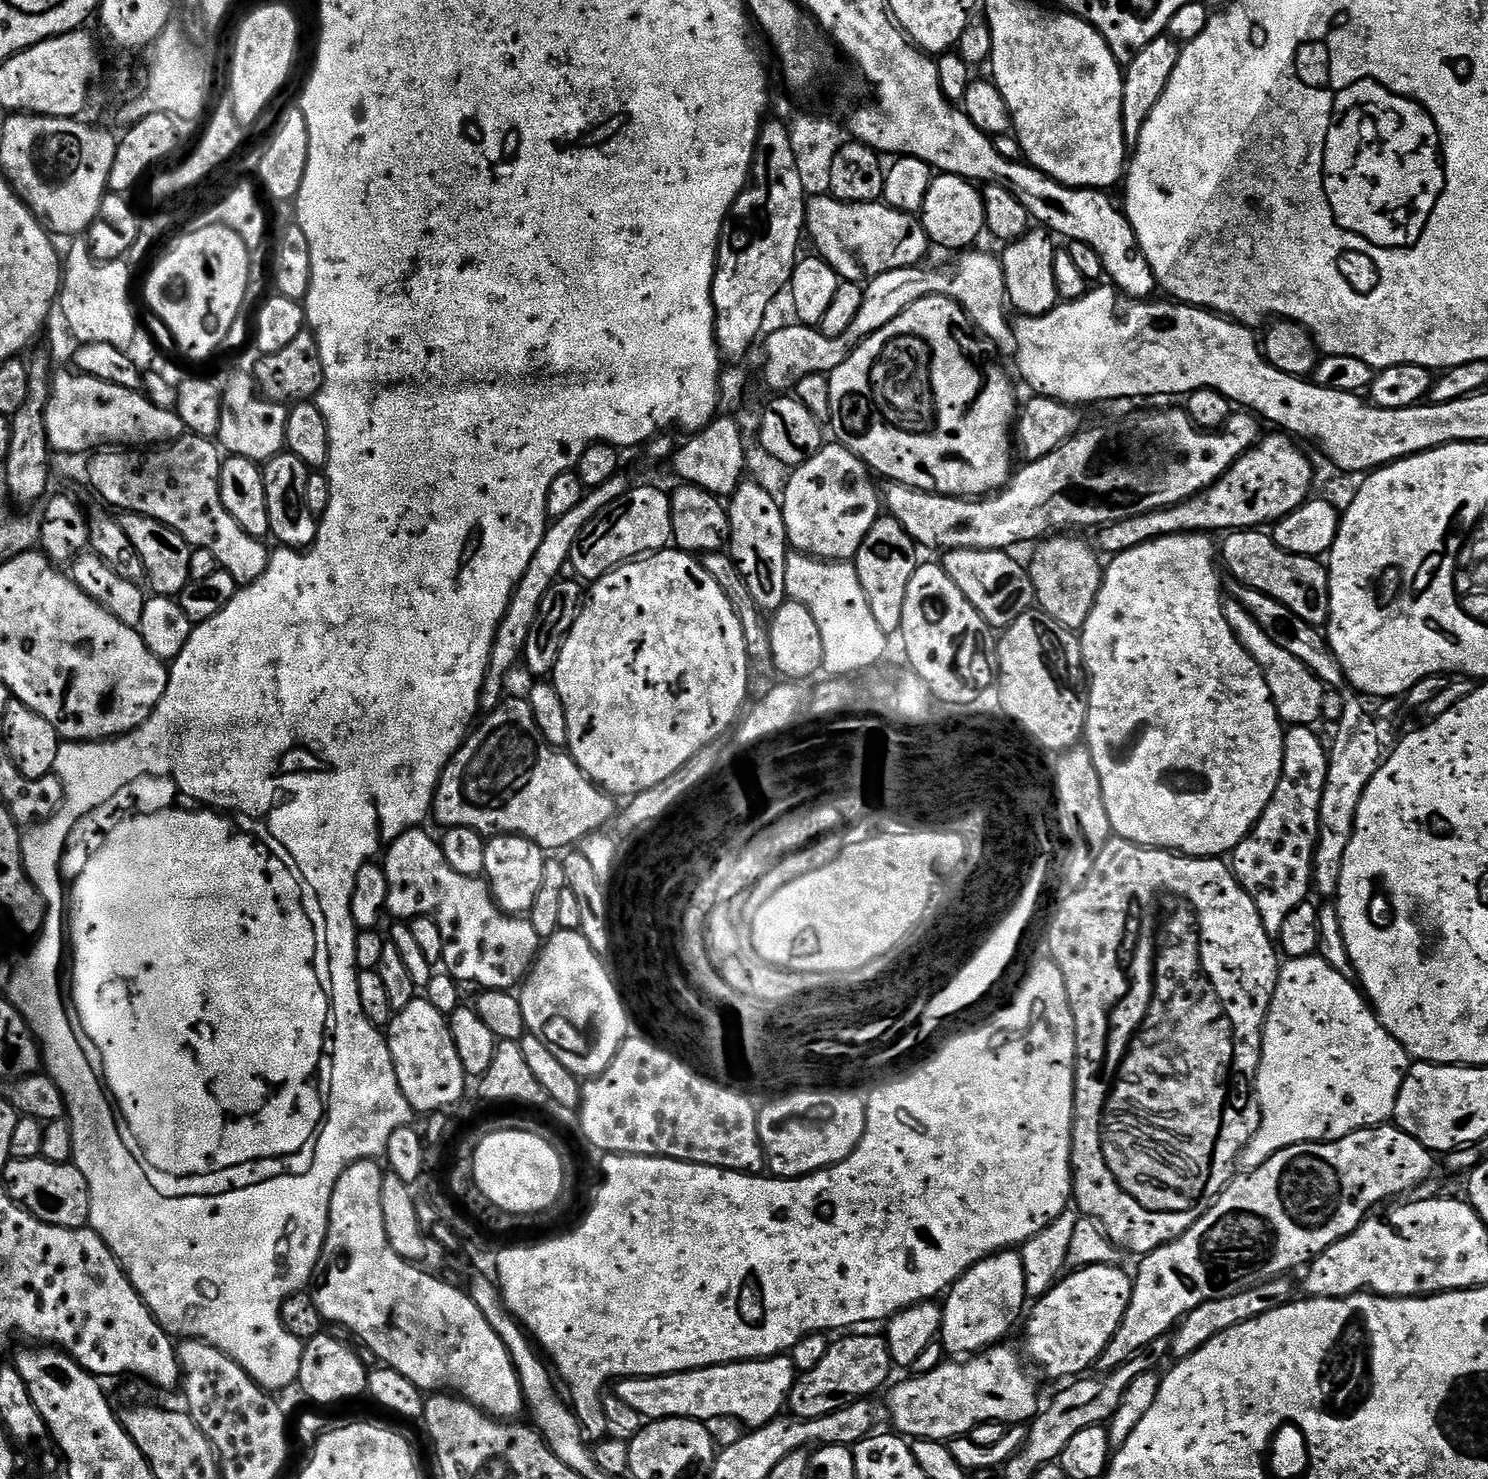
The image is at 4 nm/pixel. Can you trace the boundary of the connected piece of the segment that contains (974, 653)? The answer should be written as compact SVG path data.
M921 563L906 586L906 606L902 606L902 626L899 639L904 639L911 671L937 701L944 704L972 704L998 676L996 663L997 641L992 640L991 624L970 606L966 594L950 582L939 563Z

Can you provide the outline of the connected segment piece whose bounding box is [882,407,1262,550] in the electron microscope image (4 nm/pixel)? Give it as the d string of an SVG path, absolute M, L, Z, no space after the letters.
M1183 407L1152 408L1149 412L1132 412L1129 416L1122 417L1121 420L1110 421L1109 424L1096 424L1093 428L1085 427L1083 430L1077 432L1076 435L1071 436L1065 444L1058 446L1050 454L1046 454L1046 458L1029 460L1023 465L1025 468L1017 467L1014 475L999 492L993 492L979 498L940 496L936 492L920 492L917 488L911 488L905 484L889 483L887 485L888 489L886 487L883 489L882 500L886 505L887 515L893 516L904 527L906 534L910 534L910 538L916 541L921 549L940 548L939 550L947 550L949 548L981 548L982 550L1012 550L1015 549L1015 544L1024 544L1027 540L1036 542L1045 534L1052 534L1057 530L1072 530L1076 528L1092 528L1091 530L1096 530L1103 525L1113 524L1116 520L1134 518L1138 514L1146 514L1159 508L1172 508L1176 504L1188 500L1191 496L1196 496L1199 492L1206 491L1214 482L1222 479L1230 470L1232 463L1239 456L1249 452L1253 444L1261 439L1262 431L1260 432L1260 427L1262 427L1261 421L1255 415L1249 414L1244 410L1237 411L1232 415L1223 428L1219 430L1205 430L1203 428L1197 428L1196 423L1191 420Z

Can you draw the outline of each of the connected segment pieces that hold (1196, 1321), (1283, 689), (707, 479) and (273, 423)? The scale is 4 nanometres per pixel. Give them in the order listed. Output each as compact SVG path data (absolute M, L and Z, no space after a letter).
M1287 1275L1277 1276L1275 1280L1268 1280L1266 1283L1254 1286L1250 1290L1242 1290L1242 1294L1230 1294L1230 1298L1214 1298L1202 1302L1202 1306L1198 1306L1195 1310L1189 1312L1180 1321L1175 1331L1171 1333L1171 1355L1176 1358L1183 1358L1194 1354L1202 1346L1206 1346L1206 1342L1210 1338L1230 1330L1230 1326L1238 1326L1242 1322L1253 1320L1280 1307L1281 1304L1289 1303L1294 1294L1292 1294L1292 1284L1288 1279Z
M1228 598L1224 600L1224 613L1234 630L1234 634L1242 642L1245 650L1258 662L1264 672L1266 686L1270 686L1272 701L1276 707L1281 721L1288 726L1312 726L1316 719L1324 712L1324 700L1320 697L1322 681L1310 671L1306 665L1292 654L1278 646L1267 636L1262 628L1237 600Z
M721 415L712 421L707 428L701 428L684 445L677 447L670 457L670 465L685 484L693 484L705 488L713 496L731 497L732 492L745 479L744 443L746 437L740 431L740 425L735 419Z
M236 372L228 380L228 385L223 385L221 395L221 424L218 433L218 444L225 453L241 456L247 460L267 462L274 459L279 452L286 448L286 418L288 408L283 404L276 404L272 400L266 400L258 394L256 381L251 375L244 372Z

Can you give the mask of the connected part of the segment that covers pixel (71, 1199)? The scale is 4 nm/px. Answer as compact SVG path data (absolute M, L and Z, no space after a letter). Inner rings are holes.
M35 1156L29 1160L14 1160L2 1173L2 1187L10 1194L15 1204L20 1204L30 1214L50 1226L83 1228L88 1224L90 1214L90 1190L86 1178L69 1162L59 1164Z

